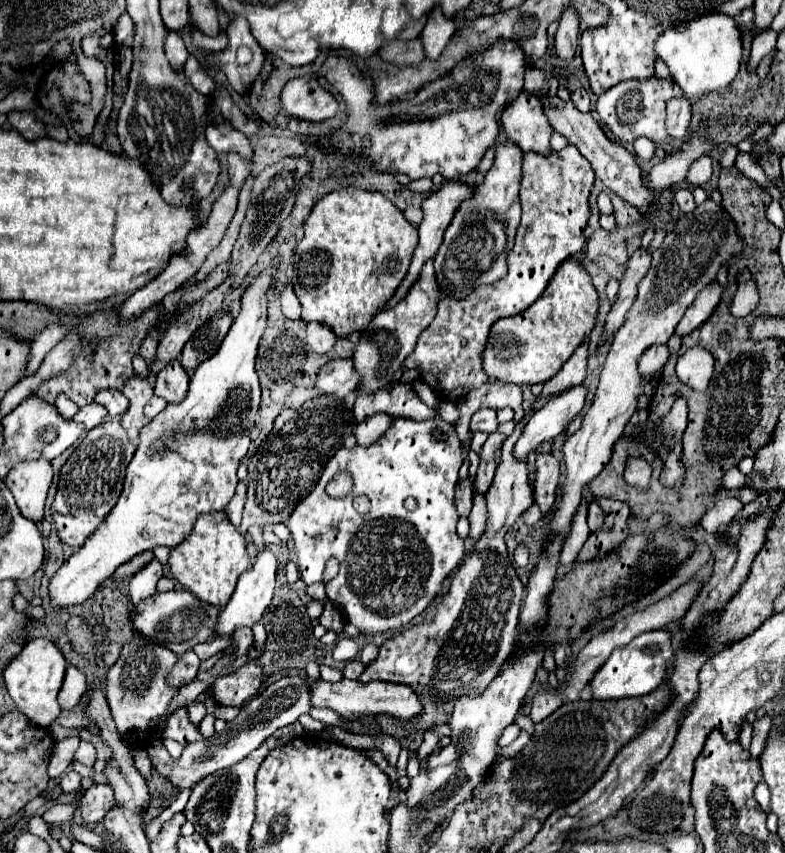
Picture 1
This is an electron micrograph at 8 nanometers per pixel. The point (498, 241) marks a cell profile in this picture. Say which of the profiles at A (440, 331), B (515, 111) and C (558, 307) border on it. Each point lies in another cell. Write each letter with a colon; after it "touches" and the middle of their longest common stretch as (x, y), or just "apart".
A: touches (489, 284)
B: touches (516, 145)
C: apart

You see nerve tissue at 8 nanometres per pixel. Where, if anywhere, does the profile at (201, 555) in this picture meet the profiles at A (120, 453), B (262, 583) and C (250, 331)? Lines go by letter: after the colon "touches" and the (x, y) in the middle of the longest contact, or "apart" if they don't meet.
A: apart
B: touches (236, 585)
C: touches (194, 523)

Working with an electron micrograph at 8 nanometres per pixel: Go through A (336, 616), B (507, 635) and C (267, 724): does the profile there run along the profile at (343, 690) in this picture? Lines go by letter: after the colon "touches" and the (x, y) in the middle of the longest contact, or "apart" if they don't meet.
A: apart
B: touches (399, 683)
C: touches (309, 695)

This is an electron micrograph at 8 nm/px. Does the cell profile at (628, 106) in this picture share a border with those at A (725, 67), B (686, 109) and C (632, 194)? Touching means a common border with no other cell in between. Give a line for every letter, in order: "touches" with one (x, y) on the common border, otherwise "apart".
A: touches (675, 83)
B: touches (665, 116)
C: touches (608, 132)

